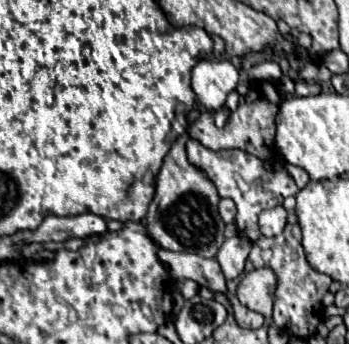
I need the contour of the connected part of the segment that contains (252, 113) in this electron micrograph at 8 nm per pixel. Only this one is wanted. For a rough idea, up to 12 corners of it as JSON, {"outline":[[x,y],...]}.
{"outline":[[271,81],[249,87],[227,125],[209,111],[187,127],[213,151],[275,153],[279,91]]}

